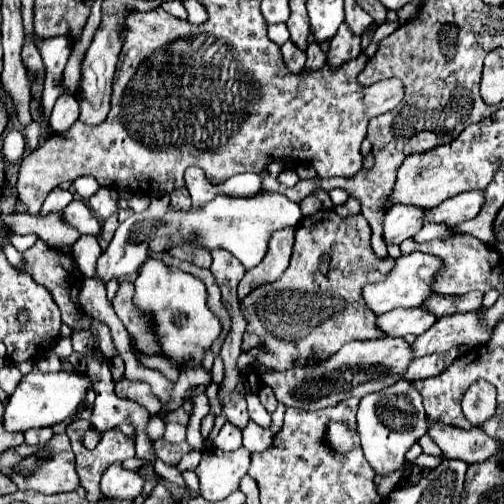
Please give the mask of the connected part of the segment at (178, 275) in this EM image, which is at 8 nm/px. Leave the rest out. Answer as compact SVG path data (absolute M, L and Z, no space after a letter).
M150 257L138 271L134 281L136 295L134 303L140 311L148 311L154 317L154 331L160 339L164 355L182 369L184 365L200 365L204 351L220 335L220 321L206 305L206 287L204 283L178 267L168 267L160 259Z

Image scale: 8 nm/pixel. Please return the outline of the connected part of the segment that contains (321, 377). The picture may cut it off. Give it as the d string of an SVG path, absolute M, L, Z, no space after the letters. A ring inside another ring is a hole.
M380 337L372 341L352 341L344 345L338 353L322 361L320 365L292 367L288 371L268 371L262 383L268 385L276 399L286 407L318 411L324 407L334 407L348 397L364 397L368 393L382 391L396 381L400 381L404 369L410 365L410 345L400 337Z

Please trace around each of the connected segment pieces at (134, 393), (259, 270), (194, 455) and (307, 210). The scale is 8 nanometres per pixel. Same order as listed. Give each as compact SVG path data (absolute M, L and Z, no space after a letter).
M118 379L116 383L116 395L122 399L130 399L140 403L142 407L146 407L150 413L158 413L162 409L160 399L152 395L152 391L148 389L148 385L138 383L138 381L128 381L128 379Z
M286 227L272 235L266 253L268 257L264 257L264 261L258 267L246 271L244 279L238 285L238 299L244 299L252 289L260 285L276 281L286 271L292 255L292 243L294 243L294 227Z
M192 451L192 453L188 453L188 455L178 463L178 469L180 469L182 473L184 473L184 471L194 471L196 465L200 463L200 457L202 457L200 451Z
M313 195L306 197L300 204L300 209L303 217L313 215L322 209L321 201Z

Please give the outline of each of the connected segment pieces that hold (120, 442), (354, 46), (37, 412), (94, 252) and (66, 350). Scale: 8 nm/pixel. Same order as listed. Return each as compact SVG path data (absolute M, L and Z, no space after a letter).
M72 421L66 427L66 435L72 443L72 451L76 455L76 473L80 477L80 487L84 487L86 497L90 502L99 502L106 497L100 491L100 479L108 465L135 457L135 442L126 439L118 428L104 433L100 445L94 451L82 447L82 435L88 429L88 421Z
M340 25L336 37L330 41L330 49L326 53L326 65L338 69L340 65L344 65L344 61L356 59L360 53L362 53L360 37L348 33L346 25Z
M62 369L56 373L32 371L24 375L22 383L16 387L14 395L10 397L6 405L6 429L26 433L28 429L52 427L54 423L76 415L78 403L86 397L88 387L92 387L92 381L88 379L86 373L76 375L76 373L68 373Z
M82 235L72 247L72 255L74 255L80 271L86 277L96 277L96 261L98 261L100 253L102 253L102 249L94 235Z
M62 337L62 339L54 341L54 343L52 343L52 351L54 351L58 357L70 357L70 355L72 355L70 337Z

